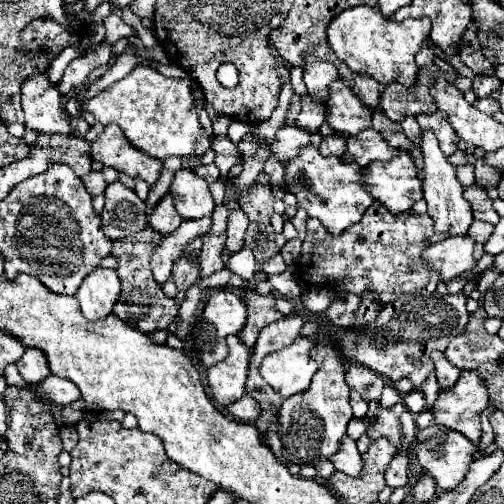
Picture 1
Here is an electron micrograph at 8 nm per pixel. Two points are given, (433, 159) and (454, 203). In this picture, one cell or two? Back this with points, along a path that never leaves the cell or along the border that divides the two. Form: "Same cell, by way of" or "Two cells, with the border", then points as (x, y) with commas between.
Same cell, by way of (448, 181)

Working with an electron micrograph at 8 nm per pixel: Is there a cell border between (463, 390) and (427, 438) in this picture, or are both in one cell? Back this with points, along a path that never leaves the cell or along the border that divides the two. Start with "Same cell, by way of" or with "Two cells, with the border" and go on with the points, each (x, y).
Two cells, with the border (436, 424), (461, 433), (479, 447)

